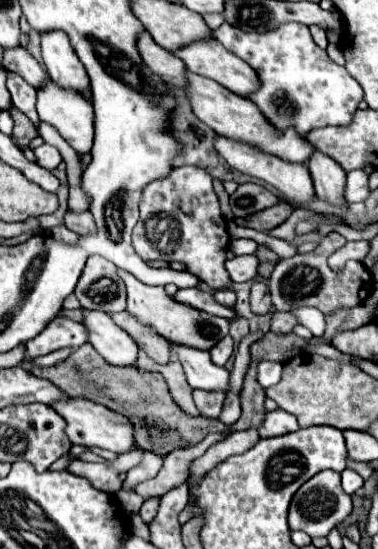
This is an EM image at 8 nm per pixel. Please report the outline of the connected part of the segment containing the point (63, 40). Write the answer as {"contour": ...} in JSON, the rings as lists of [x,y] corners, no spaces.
{"contour":[[[46,31],[42,33],[42,59],[46,71],[54,83],[70,87],[78,93],[90,87],[86,69],[82,67],[76,51],[70,45],[70,39],[64,31]]]}

